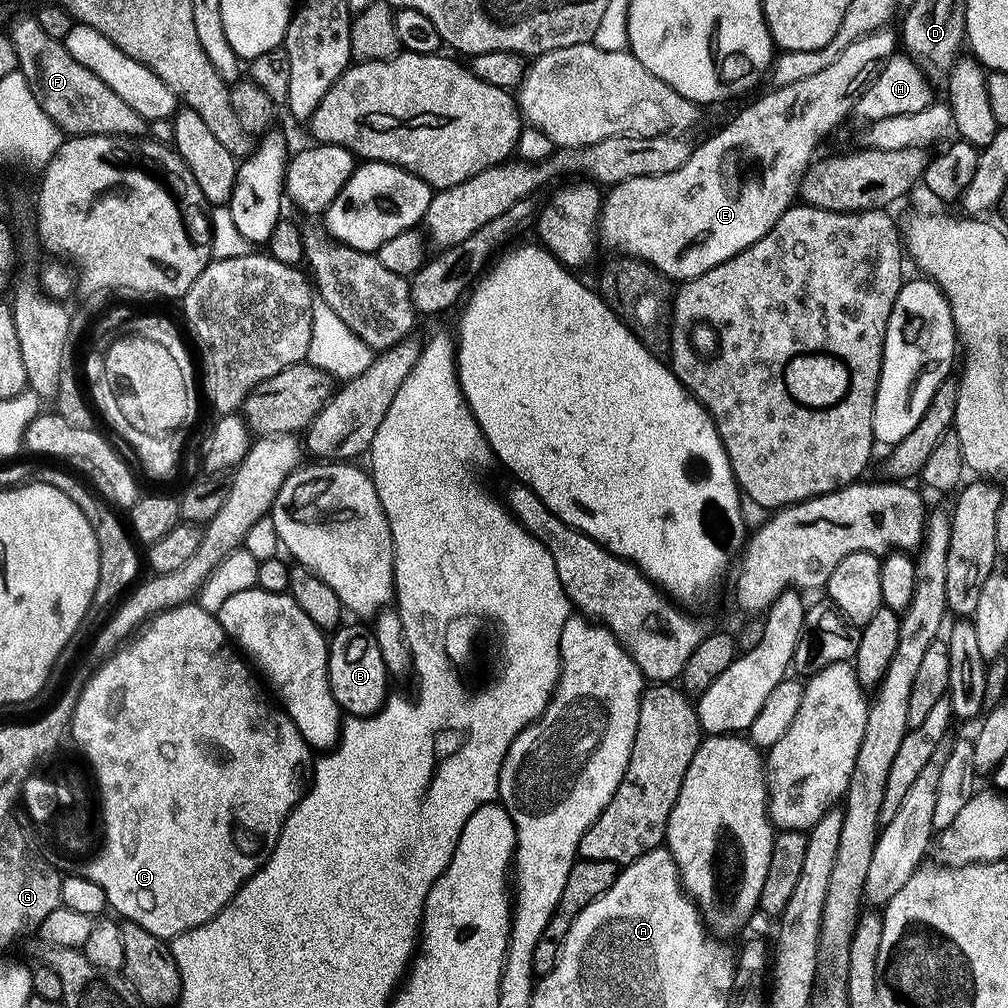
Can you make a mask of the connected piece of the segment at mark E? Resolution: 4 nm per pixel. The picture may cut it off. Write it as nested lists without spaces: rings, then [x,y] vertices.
[[[891,27],[881,28],[879,32],[872,32],[869,36],[858,38],[858,42],[851,44],[847,50],[842,50],[842,54],[838,58],[834,58],[834,62],[830,62],[830,66],[826,66],[826,70],[822,70],[810,78],[802,78],[802,82],[790,82],[790,86],[786,86],[785,88],[773,87],[771,89],[772,92],[758,97],[753,104],[746,105],[725,128],[718,129],[709,140],[702,141],[697,148],[695,145],[689,151],[686,162],[682,166],[678,166],[678,170],[670,170],[670,174],[630,178],[621,184],[611,185],[607,189],[600,206],[600,219],[598,221],[599,243],[603,247],[605,244],[606,247],[613,248],[616,254],[619,254],[621,257],[631,258],[633,260],[645,260],[651,268],[657,268],[663,276],[668,277],[673,282],[683,282],[706,274],[706,270],[710,270],[722,262],[734,258],[734,254],[738,254],[742,250],[746,250],[746,246],[758,242],[758,238],[762,238],[762,234],[766,234],[772,229],[774,222],[778,222],[778,218],[782,218],[784,211],[793,207],[800,190],[800,181],[803,180],[804,173],[808,170],[808,165],[813,163],[814,157],[817,155],[815,152],[816,147],[820,144],[820,138],[826,135],[835,124],[840,124],[848,115],[850,117],[853,115],[860,95],[871,86],[872,81],[875,80],[881,68],[884,67],[884,63],[891,56],[897,55],[898,36],[897,33],[895,36],[892,31],[893,29]]]

